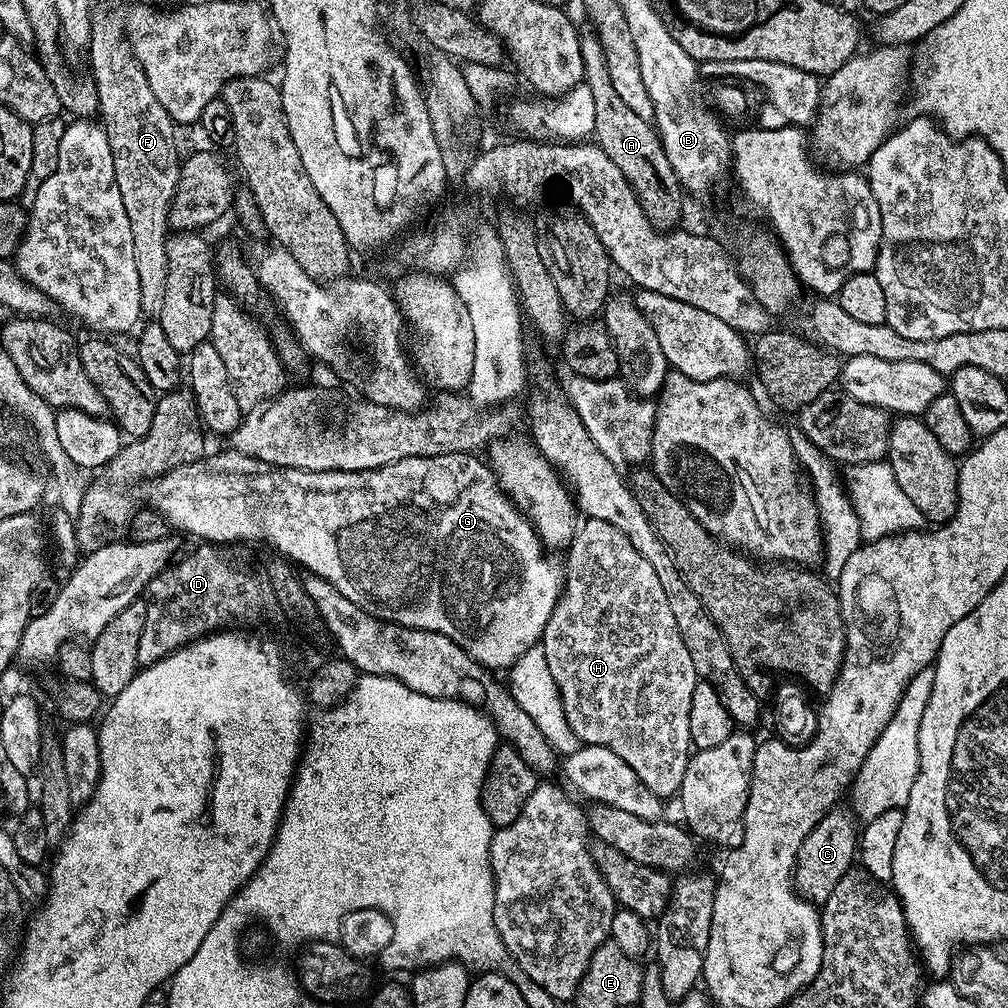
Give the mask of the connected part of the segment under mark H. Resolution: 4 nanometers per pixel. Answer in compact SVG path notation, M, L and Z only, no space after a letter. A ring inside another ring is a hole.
M585 519L572 537L572 543L567 545L566 552L568 561L562 564L564 587L560 590L560 597L550 614L550 622L546 622L542 637L546 666L560 691L566 722L581 745L608 747L638 774L638 778L653 794L661 798L675 797L682 786L682 774L686 774L690 749L693 747L690 738L690 698L698 682L698 673L690 650L678 630L678 622L674 622L674 612L670 610L670 602L666 598L666 592L662 590L662 582L658 582L658 574L654 574L654 566L650 566L650 562L646 562L646 558L642 558L642 554L638 554L638 550L630 546L624 535L610 526L610 522Z

